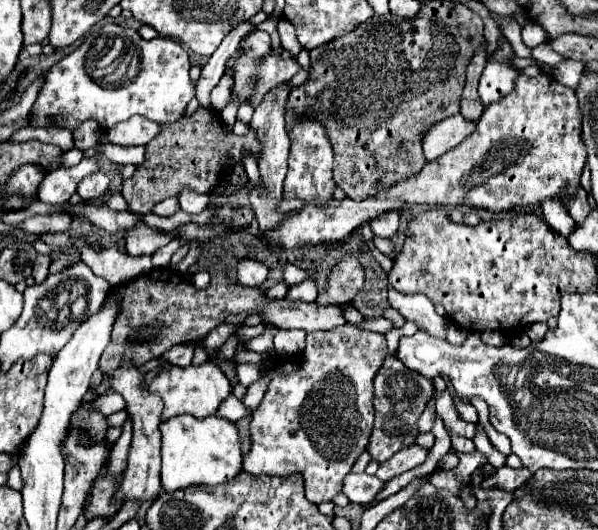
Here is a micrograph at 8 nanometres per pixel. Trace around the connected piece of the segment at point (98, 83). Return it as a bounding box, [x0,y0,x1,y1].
[30,24,196,130]

